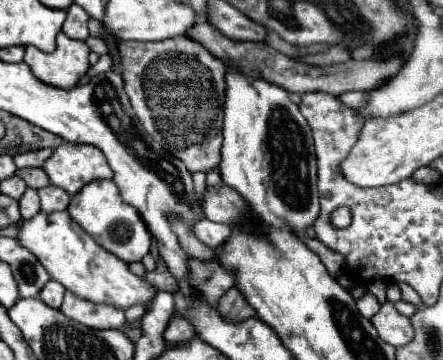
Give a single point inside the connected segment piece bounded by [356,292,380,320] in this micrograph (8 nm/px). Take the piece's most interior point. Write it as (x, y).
(368, 305)

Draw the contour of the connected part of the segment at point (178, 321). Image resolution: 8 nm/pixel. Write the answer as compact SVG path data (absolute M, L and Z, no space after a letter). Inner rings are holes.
M174 316L168 322L162 338L164 338L164 344L186 344L186 340L194 338L194 332L192 332L192 326L186 322L186 318Z

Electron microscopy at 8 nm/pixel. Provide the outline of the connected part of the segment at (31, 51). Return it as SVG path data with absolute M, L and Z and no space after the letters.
M64 32L58 34L56 44L58 46L52 54L44 54L38 48L28 46L24 62L42 82L68 90L88 72L90 48L80 40L68 38Z

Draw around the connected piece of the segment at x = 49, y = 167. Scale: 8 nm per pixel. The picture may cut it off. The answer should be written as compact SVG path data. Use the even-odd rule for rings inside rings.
M60 144L46 160L44 170L54 186L76 194L84 184L98 178L112 178L102 152L88 144Z

